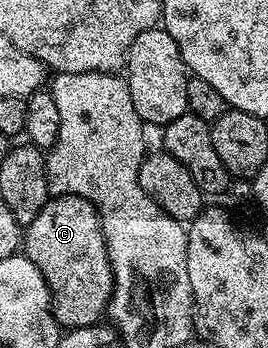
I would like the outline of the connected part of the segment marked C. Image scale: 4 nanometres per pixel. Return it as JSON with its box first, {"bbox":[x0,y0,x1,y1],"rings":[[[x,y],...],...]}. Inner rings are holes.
{"bbox":[21,195,115,329],"rings":[[[56,195],[48,198],[47,203],[41,209],[41,213],[37,213],[37,217],[31,223],[26,224],[25,234],[21,239],[22,250],[43,270],[43,275],[47,278],[47,283],[51,287],[53,296],[53,306],[55,309],[55,317],[59,321],[60,328],[70,329],[73,327],[94,327],[100,322],[102,315],[106,316],[109,311],[109,304],[113,298],[115,289],[115,275],[111,271],[111,258],[107,252],[107,237],[103,222],[99,220],[99,211],[85,197],[80,195]]]}

